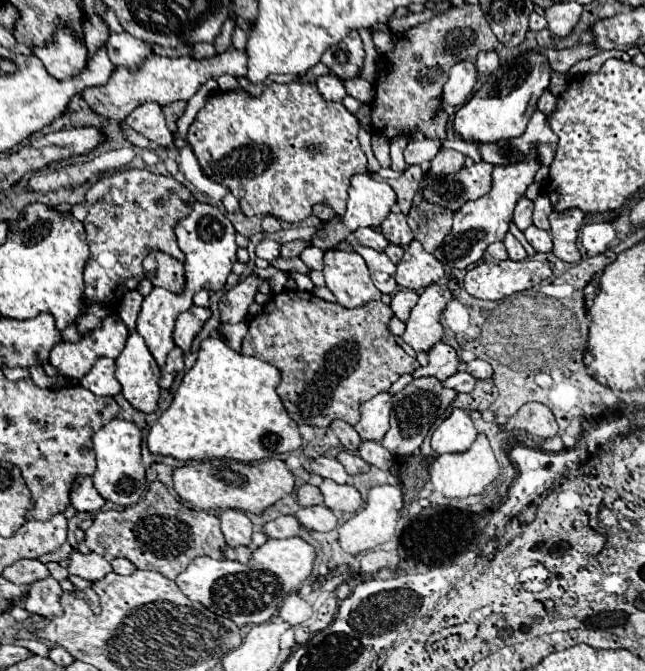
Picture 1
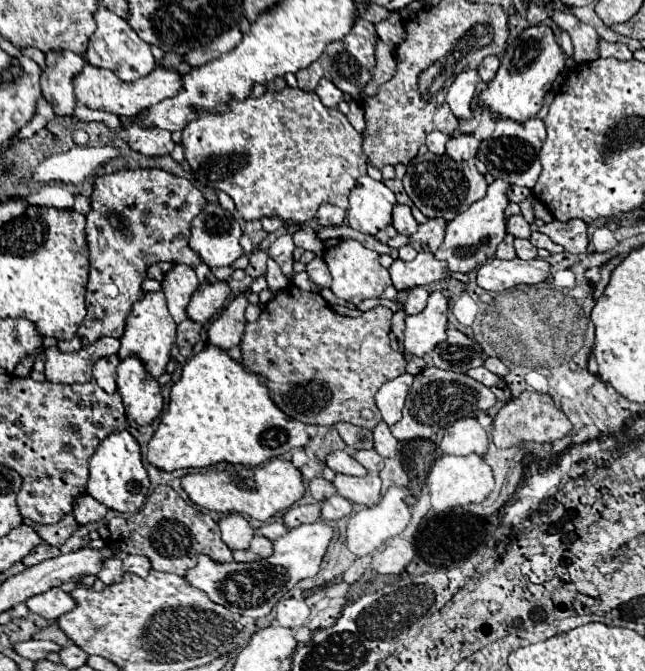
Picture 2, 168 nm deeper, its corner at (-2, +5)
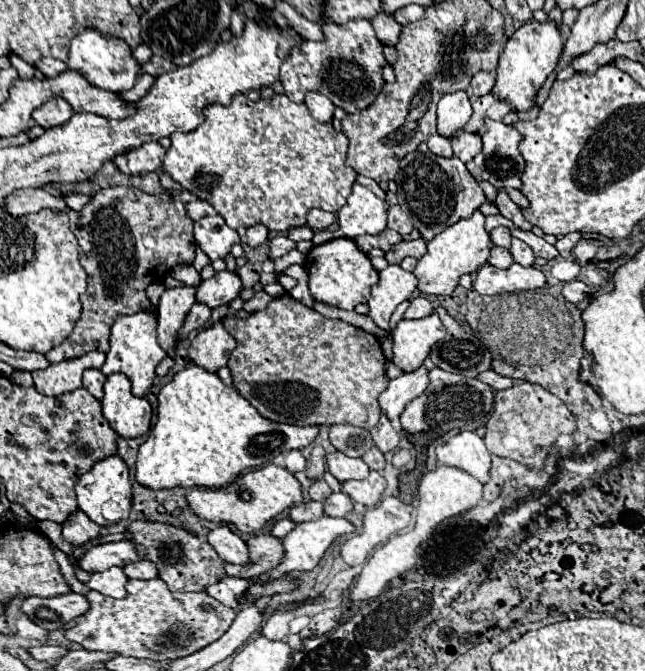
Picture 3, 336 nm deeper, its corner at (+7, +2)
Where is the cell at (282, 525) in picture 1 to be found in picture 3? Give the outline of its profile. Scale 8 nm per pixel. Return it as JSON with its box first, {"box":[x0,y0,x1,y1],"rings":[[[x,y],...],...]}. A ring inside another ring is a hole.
{"box":[288,500,324,522],"rings":[[[308,500],[308,502],[302,502],[294,508],[290,508],[288,512],[288,518],[294,520],[294,522],[306,522],[306,520],[316,520],[324,516],[324,504],[322,502],[314,502],[314,500]]]}

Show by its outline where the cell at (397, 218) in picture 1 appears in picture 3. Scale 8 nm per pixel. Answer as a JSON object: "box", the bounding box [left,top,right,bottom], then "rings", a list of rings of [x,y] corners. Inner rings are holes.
{"box":[388,206,412,234],"rings":[[[390,206],[390,210],[388,210],[388,228],[396,230],[400,234],[410,234],[412,232],[412,222],[400,206]]]}

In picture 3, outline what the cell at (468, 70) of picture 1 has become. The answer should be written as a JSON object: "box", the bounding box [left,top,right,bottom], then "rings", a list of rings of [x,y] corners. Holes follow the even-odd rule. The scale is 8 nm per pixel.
{"box":[436,92,472,138],"rings":[[[454,92],[442,96],[442,100],[438,102],[436,116],[438,116],[436,122],[438,134],[444,138],[452,138],[460,128],[466,126],[466,122],[472,116],[472,106],[466,92]]]}

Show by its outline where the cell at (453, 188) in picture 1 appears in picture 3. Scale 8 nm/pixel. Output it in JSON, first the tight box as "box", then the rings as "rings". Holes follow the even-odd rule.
{"box":[396,152,486,242],"rings":[[[412,152],[400,160],[400,172],[396,176],[398,204],[410,214],[414,228],[428,242],[444,228],[456,224],[456,220],[472,216],[486,202],[480,184],[472,178],[466,164],[460,158],[440,158],[432,152]]]}

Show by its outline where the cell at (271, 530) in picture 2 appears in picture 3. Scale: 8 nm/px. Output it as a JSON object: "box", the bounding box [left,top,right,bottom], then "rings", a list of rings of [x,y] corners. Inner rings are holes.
{"box":[270,518,296,538],"rings":[[[282,518],[282,520],[278,520],[278,522],[272,524],[270,534],[276,536],[276,538],[284,538],[292,528],[296,528],[296,524],[292,520],[288,520],[288,518]]]}

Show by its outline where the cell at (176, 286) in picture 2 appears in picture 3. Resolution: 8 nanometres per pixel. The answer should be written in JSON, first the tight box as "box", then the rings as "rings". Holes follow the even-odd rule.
{"box":[158,286,196,358],"rings":[[[178,286],[164,290],[158,304],[158,344],[170,358],[176,358],[178,332],[196,302],[196,290],[192,286]]]}

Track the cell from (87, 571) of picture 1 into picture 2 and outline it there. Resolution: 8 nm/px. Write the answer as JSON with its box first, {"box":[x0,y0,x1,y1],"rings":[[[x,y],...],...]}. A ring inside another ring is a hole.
{"box":[97,557,123,585],"rings":[[[107,557],[105,561],[101,561],[101,573],[97,573],[97,577],[105,585],[111,585],[123,577],[123,569],[119,569],[119,567],[123,567],[119,557]]]}

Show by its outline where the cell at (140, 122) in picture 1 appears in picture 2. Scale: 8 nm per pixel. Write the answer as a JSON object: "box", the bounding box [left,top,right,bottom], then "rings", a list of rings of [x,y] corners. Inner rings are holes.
{"box":[125,123,175,155],"rings":[[[129,123],[125,131],[127,131],[127,143],[131,145],[131,149],[143,155],[165,155],[165,153],[171,153],[175,147],[171,139],[171,131],[165,131],[165,129],[153,129],[153,127],[145,129],[137,123]]]}

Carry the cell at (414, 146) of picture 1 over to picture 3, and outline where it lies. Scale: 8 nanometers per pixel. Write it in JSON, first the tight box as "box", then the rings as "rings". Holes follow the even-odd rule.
{"box":[428,134,452,158],"rings":[[[434,134],[434,136],[428,138],[428,148],[430,148],[430,152],[434,152],[438,156],[444,156],[444,158],[452,156],[452,142],[450,142],[450,138],[444,138],[440,134]]]}

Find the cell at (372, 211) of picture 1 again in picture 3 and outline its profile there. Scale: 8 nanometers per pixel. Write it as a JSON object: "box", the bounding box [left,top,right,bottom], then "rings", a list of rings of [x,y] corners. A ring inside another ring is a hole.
{"box":[314,184,386,244],"rings":[[[354,184],[348,204],[338,212],[338,228],[314,234],[314,244],[332,238],[356,238],[362,234],[378,234],[386,230],[386,204],[368,188]]]}

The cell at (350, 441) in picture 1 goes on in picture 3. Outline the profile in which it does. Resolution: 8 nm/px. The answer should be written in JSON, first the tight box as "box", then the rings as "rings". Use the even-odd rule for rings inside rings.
{"box":[330,424,374,458],"rings":[[[350,424],[330,426],[330,442],[338,452],[352,458],[364,456],[364,452],[368,452],[374,446],[372,436],[366,428],[358,428]]]}

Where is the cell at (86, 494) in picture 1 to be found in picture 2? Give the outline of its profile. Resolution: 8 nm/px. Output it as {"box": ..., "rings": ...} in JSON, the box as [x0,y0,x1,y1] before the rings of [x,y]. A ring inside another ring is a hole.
{"box":[73,493,107,523],"rings":[[[81,493],[81,497],[77,497],[77,501],[73,501],[73,515],[77,519],[77,523],[93,523],[103,519],[107,513],[105,505],[101,505],[97,499],[89,497],[89,493]]]}

